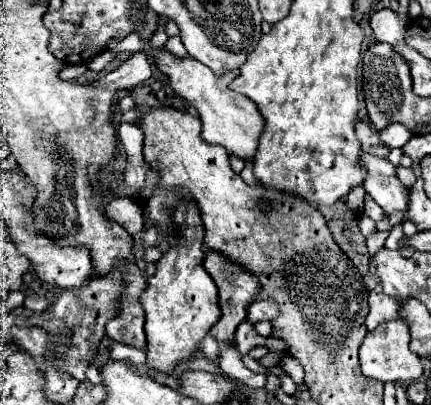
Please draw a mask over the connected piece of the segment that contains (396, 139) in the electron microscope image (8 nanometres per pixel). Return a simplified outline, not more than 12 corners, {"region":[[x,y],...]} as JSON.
{"region":[[404,124],[380,130],[382,142],[402,148],[414,134]]}

